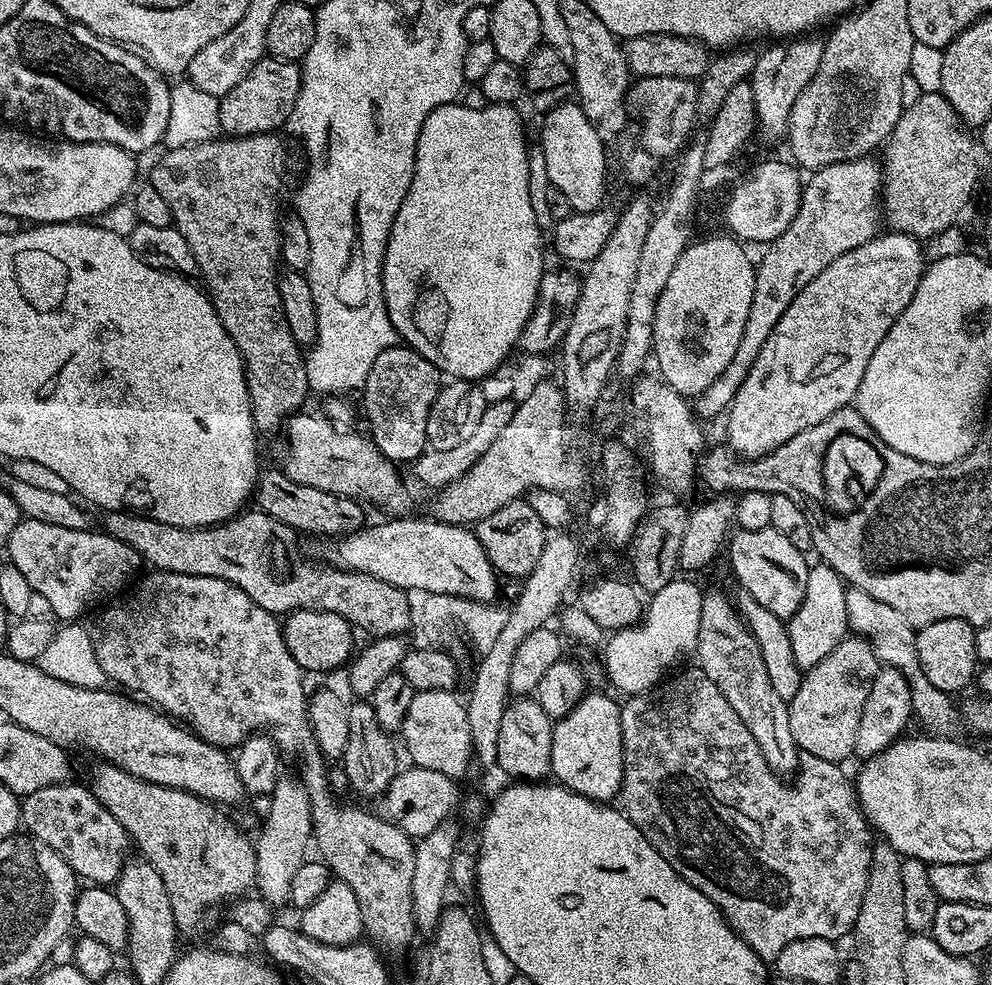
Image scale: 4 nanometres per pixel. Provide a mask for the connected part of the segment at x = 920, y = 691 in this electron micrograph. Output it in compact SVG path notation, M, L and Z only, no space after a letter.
M849 587L845 591L846 618L848 627L857 636L864 637L868 645L874 650L874 654L880 660L881 665L896 668L906 678L910 686L910 702L912 703L913 717L918 721L925 733L933 736L951 737L952 732L958 728L958 708L952 705L953 697L949 693L938 690L938 686L930 683L930 678L924 676L922 666L918 662L918 650L916 649L917 629L902 618L886 602L878 602L878 598L870 598L862 590Z

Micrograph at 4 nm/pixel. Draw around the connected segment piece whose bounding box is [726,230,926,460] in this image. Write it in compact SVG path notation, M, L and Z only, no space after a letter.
M891 230L885 231L885 233L885 236L884 233L878 234L872 240L862 242L862 246L854 246L854 250L842 254L842 258L834 258L834 262L830 262L830 266L826 266L826 270L822 270L822 274L812 276L809 279L809 284L800 288L798 298L787 301L788 309L785 312L783 309L779 313L778 326L774 326L770 338L766 338L766 346L762 346L758 358L754 358L754 366L750 370L750 374L746 374L746 382L742 382L738 394L732 400L726 413L726 421L728 420L728 441L726 444L737 456L744 460L768 456L775 448L782 446L782 442L794 438L794 434L802 434L802 430L810 430L810 426L818 426L818 422L830 418L830 414L834 414L840 408L849 407L855 401L858 386L862 386L862 374L866 374L866 366L870 366L870 358L874 358L874 350L878 350L878 342L882 342L882 338L886 338L886 334L890 330L890 326L894 326L898 314L902 314L902 310L906 310L906 306L910 306L910 298L914 298L914 294L918 290L918 282L924 277L926 267L924 252L920 249L923 248L921 241L917 240L915 236L907 236Z

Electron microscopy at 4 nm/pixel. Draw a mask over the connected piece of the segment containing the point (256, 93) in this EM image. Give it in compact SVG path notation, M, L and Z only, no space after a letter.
M265 58L249 70L242 82L234 86L224 96L219 97L220 102L220 130L225 137L240 136L262 136L275 133L276 128L283 129L288 123L290 114L294 110L294 102L300 93L300 77L302 68L299 63L291 60L277 60L275 58Z

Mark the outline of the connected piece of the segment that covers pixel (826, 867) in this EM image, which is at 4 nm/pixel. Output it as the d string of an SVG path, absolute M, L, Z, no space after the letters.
M692 666L689 672L680 672L677 676L669 675L667 679L656 685L650 692L641 692L638 696L628 696L623 701L620 709L620 717L622 718L622 762L624 763L624 773L622 774L622 786L620 787L620 795L618 797L619 807L622 809L625 818L634 825L634 827L645 836L650 842L650 846L654 846L654 850L658 850L658 854L662 854L662 858L666 858L666 862L670 862L670 866L677 874L686 882L690 882L690 886L694 886L698 890L702 890L702 894L706 894L706 898L710 898L710 902L714 902L714 906L718 906L718 910L724 915L724 920L736 929L737 934L746 942L746 946L750 946L760 959L765 962L775 961L778 954L782 954L782 950L786 950L786 946L790 946L790 942L794 942L798 938L826 938L833 942L839 941L839 936L844 936L853 931L856 927L856 919L858 918L858 906L862 906L862 894L866 894L866 878L870 874L870 862L872 861L872 845L874 843L874 832L867 820L864 819L864 813L860 810L860 801L856 799L856 790L850 776L843 772L843 767L834 762L826 762L826 758L814 758L814 754L803 754L800 758L800 767L794 773L796 781L793 784L784 784L781 777L770 770L770 766L764 758L762 758L762 750L758 750L758 742L754 742L754 734L750 734L750 730L746 730L746 722L742 722L742 718L738 718L738 714L734 714L734 706L730 706L730 702L726 702L726 698L722 698L722 690L718 690L718 686L714 686L714 682L710 682L710 678L706 678L706 674L700 671L699 667Z

